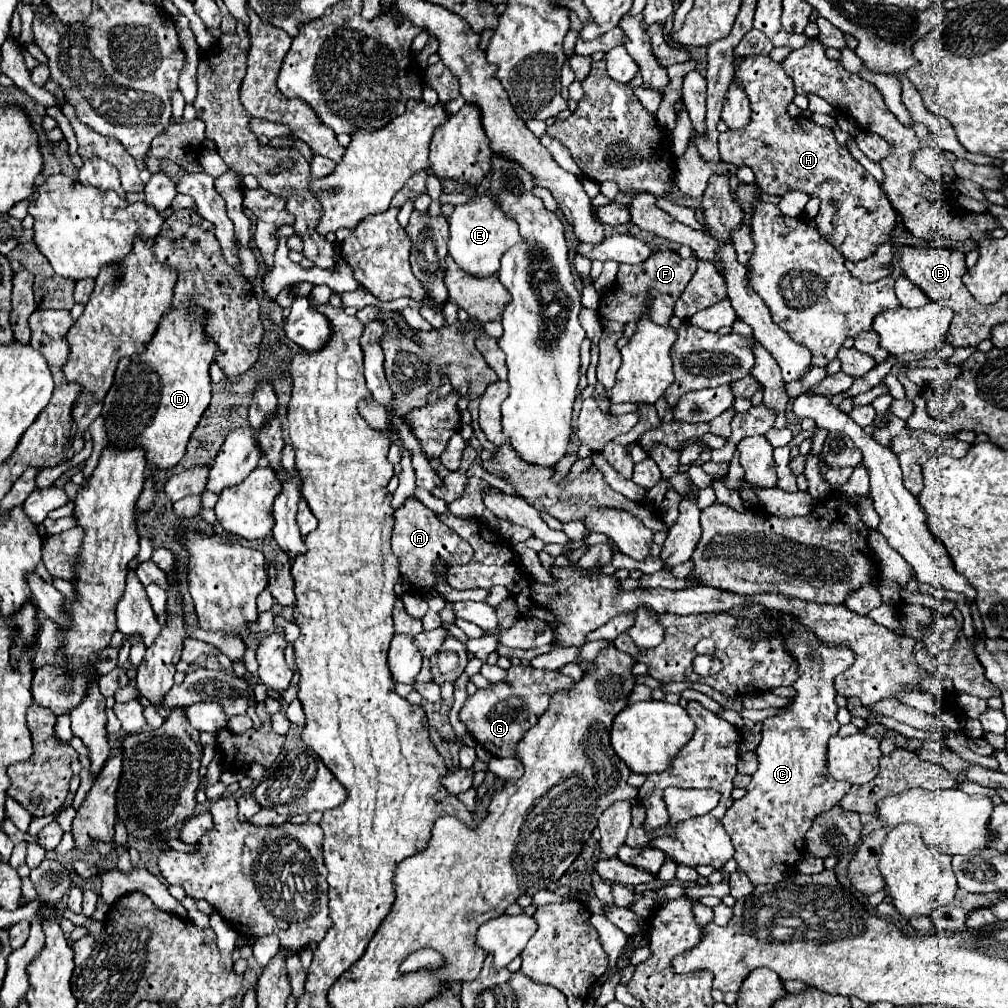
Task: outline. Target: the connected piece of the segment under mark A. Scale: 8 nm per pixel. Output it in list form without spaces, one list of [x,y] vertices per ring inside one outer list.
[[[415,497],[409,499],[403,505],[403,509],[395,511],[395,527],[393,527],[391,547],[393,547],[395,555],[399,557],[399,561],[401,561],[401,577],[405,577],[409,581],[409,585],[413,585],[411,589],[415,593],[435,585],[435,577],[433,577],[433,571],[431,571],[435,559],[443,557],[451,567],[451,565],[465,565],[473,557],[471,545],[465,539],[461,539],[453,529],[443,525],[437,519],[437,515],[431,509],[427,509]]]

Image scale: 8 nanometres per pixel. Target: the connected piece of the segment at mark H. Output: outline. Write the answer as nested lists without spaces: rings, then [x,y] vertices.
[[[749,55],[739,65],[735,81],[743,87],[751,103],[751,123],[737,131],[719,133],[721,161],[751,167],[759,189],[769,195],[799,189],[811,197],[819,197],[821,209],[815,223],[821,237],[827,237],[849,261],[861,261],[873,255],[891,237],[897,219],[875,177],[851,157],[845,145],[837,143],[831,129],[815,125],[803,115],[791,117],[787,113],[787,105],[796,93],[781,63],[765,55]]]

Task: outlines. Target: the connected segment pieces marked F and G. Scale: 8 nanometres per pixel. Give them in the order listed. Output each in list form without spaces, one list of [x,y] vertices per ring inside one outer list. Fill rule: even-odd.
[[[659,247],[651,253],[649,261],[639,265],[619,265],[615,283],[603,293],[599,301],[599,321],[603,325],[603,337],[599,339],[599,365],[597,365],[597,379],[605,385],[605,389],[611,389],[615,385],[615,373],[621,365],[621,353],[617,349],[617,341],[623,335],[623,327],[631,321],[639,321],[643,313],[651,315],[651,319],[659,325],[669,325],[669,319],[673,317],[673,305],[681,297],[685,285],[693,277],[697,269],[697,259],[681,259],[677,251],[669,247]],[[647,297],[653,297],[651,303],[647,303]]]
[[[513,665],[501,683],[491,683],[485,689],[477,689],[475,695],[469,695],[465,707],[459,711],[459,719],[467,725],[473,739],[489,753],[499,755],[501,751],[501,757],[515,757],[515,745],[545,713],[551,695],[561,689],[571,689],[573,683],[571,677],[559,671],[539,671],[525,665]]]

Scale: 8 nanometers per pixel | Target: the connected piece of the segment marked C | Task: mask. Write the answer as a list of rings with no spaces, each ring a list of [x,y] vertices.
[[[779,613],[779,619],[793,629],[785,637],[785,647],[799,663],[799,679],[793,683],[797,697],[791,699],[785,713],[763,721],[763,737],[755,751],[759,769],[745,787],[745,797],[733,801],[721,821],[735,847],[737,871],[743,871],[753,885],[775,885],[793,873],[795,863],[803,857],[803,839],[813,819],[835,807],[851,789],[851,783],[827,777],[827,741],[841,727],[835,719],[833,679],[853,665],[853,653],[851,649],[823,645],[795,617]]]

